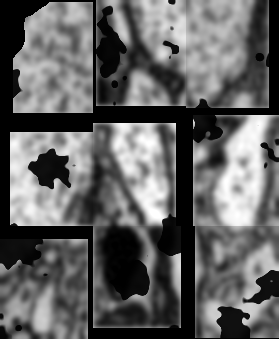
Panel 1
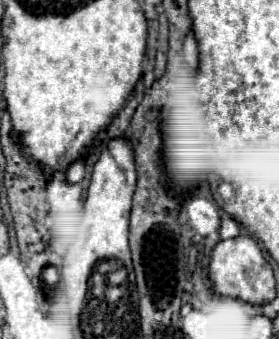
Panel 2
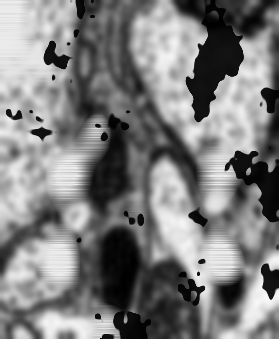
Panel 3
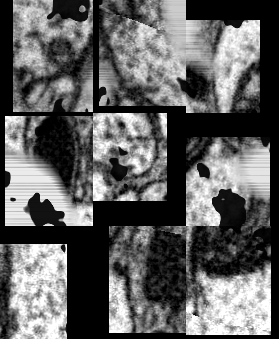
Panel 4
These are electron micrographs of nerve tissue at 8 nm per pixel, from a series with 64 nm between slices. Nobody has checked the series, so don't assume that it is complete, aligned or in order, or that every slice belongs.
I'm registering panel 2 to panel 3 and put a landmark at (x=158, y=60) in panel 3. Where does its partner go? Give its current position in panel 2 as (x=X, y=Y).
(x=120, y=60)

